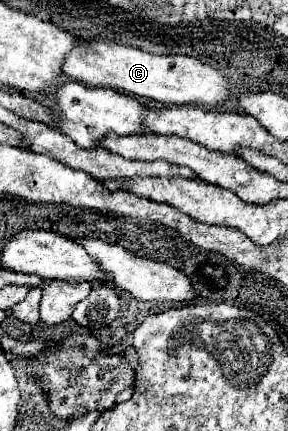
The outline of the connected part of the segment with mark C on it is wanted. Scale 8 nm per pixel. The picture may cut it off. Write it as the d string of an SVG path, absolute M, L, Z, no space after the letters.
M88 43L88 47L74 47L66 57L64 73L90 87L112 87L120 93L148 97L164 105L198 105L212 109L234 99L230 81L200 59L186 55L152 55L118 43Z

